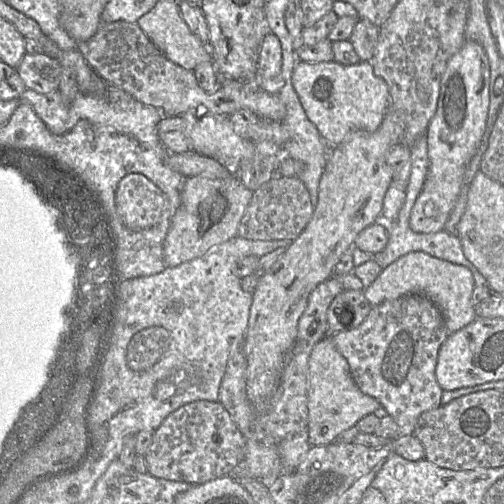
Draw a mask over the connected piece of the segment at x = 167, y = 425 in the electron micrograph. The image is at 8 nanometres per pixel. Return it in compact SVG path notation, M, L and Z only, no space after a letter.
M189 403L168 415L154 431L152 443L145 455L148 473L156 478L191 484L232 476L243 466L245 441L221 403Z

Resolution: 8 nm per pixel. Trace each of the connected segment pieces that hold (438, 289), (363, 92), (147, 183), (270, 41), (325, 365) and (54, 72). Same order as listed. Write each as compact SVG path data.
M410 252L382 270L366 289L364 296L372 307L408 294L423 294L440 309L449 334L464 328L477 317L472 303L475 287L471 271L465 266L435 258L426 252Z
M297 61L292 73L292 85L300 99L309 120L316 126L322 139L331 146L336 146L353 131L374 132L381 125L385 113L391 107L391 98L387 83L374 73L369 61L360 61L353 65L331 62Z
M129 174L118 184L116 211L132 230L155 226L162 216L165 202L164 193L142 174Z
M268 32L260 47L256 84L265 92L277 95L284 85L281 76L282 47L276 35Z
M325 337L313 348L308 368L308 440L311 446L328 445L347 429L382 405L364 394L356 385L347 360L340 354L331 338Z
M45 53L25 54L15 68L26 89L47 94L59 89L61 66Z

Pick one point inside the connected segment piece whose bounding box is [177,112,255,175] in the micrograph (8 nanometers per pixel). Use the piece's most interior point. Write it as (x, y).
(213, 136)

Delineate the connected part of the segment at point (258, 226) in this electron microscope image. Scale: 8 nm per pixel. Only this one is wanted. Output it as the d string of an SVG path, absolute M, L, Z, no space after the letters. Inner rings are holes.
M275 176L254 191L239 225L238 236L249 240L294 241L310 222L314 209L308 189L297 176Z

